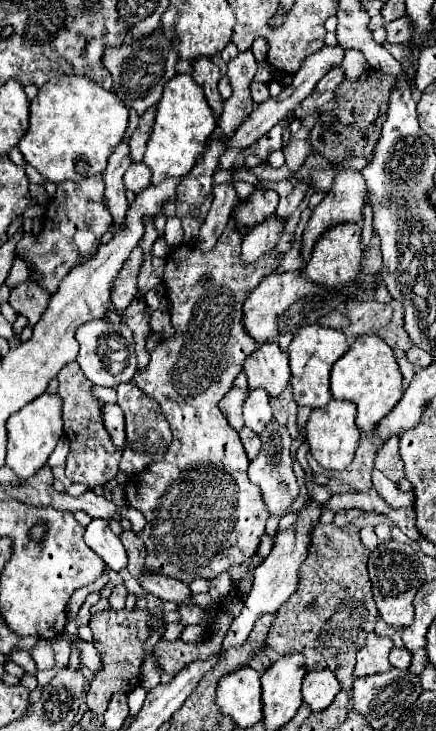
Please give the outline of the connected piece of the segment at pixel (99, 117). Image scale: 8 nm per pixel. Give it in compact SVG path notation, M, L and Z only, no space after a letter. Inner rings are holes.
M61 75L43 85L31 101L29 127L17 147L25 161L47 181L81 181L107 169L113 149L123 139L127 119L129 111L125 103L111 91L105 91L87 77Z

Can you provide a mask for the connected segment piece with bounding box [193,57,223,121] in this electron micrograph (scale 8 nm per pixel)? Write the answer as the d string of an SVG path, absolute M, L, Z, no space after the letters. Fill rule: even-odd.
M207 57L195 59L193 61L193 79L203 87L207 103L213 109L213 117L219 121L221 113L223 113L223 99L221 99L221 95L217 91L217 83L221 79L219 67Z

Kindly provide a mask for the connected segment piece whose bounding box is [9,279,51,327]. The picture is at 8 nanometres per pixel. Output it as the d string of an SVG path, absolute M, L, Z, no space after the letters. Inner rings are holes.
M29 279L11 291L9 305L19 315L25 315L29 319L29 327L35 327L49 305L49 297L51 295L45 293L45 289L37 285L37 281Z

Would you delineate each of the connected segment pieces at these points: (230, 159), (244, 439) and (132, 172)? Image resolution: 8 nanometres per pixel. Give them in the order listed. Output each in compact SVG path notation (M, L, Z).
M229 148L227 149L221 157L219 157L219 163L218 163L218 171L222 169L227 169L232 167L232 165L235 163L236 158L242 154L246 149L241 148Z
M243 427L243 429L239 431L239 437L241 437L241 443L245 451L247 451L247 457L249 457L249 459L255 459L257 453L259 453L259 447L261 447L257 433L253 433L249 427Z
M133 163L133 165L127 169L127 173L125 173L125 177L123 177L123 183L125 183L125 187L127 187L129 191L133 191L133 193L137 195L137 193L141 193L145 187L151 185L151 173L149 173L149 169L147 169L143 163Z

